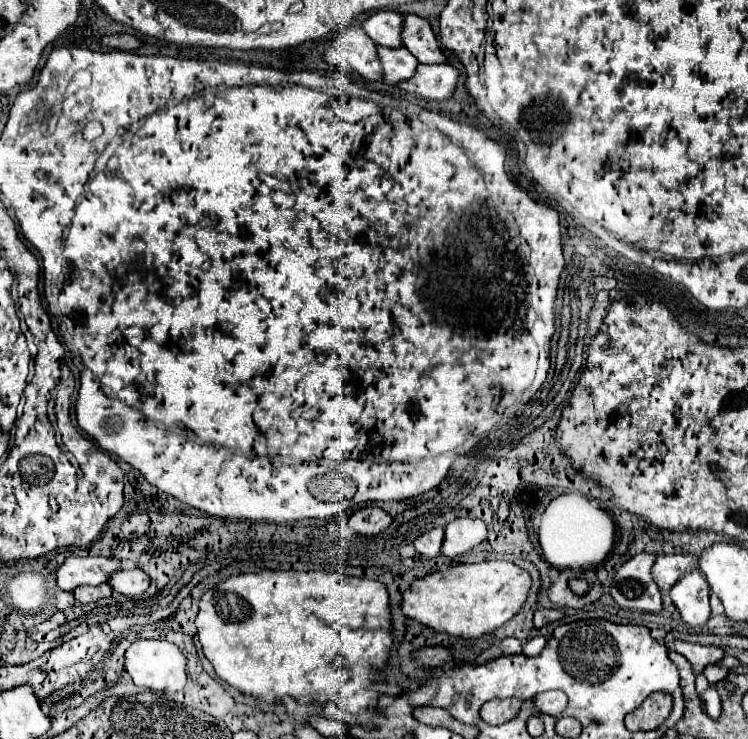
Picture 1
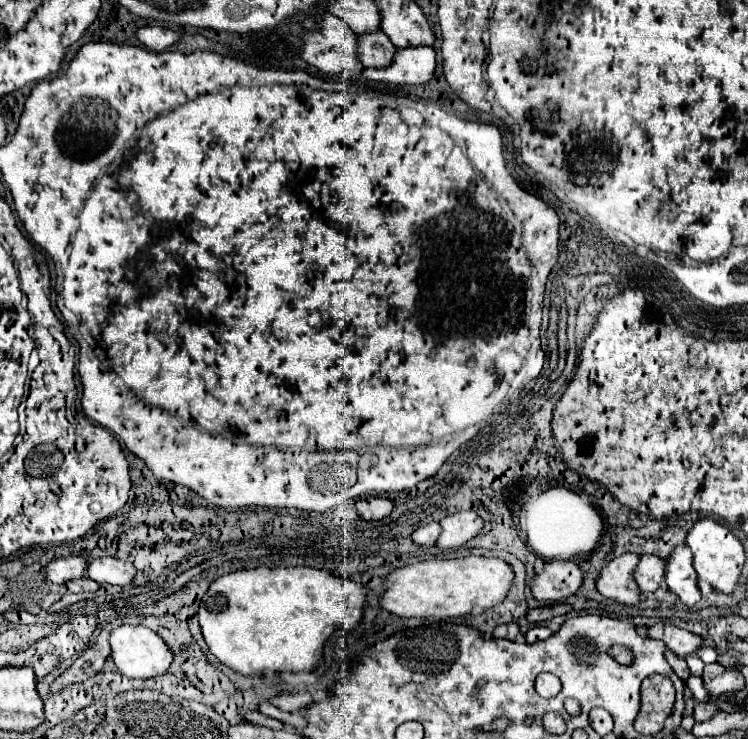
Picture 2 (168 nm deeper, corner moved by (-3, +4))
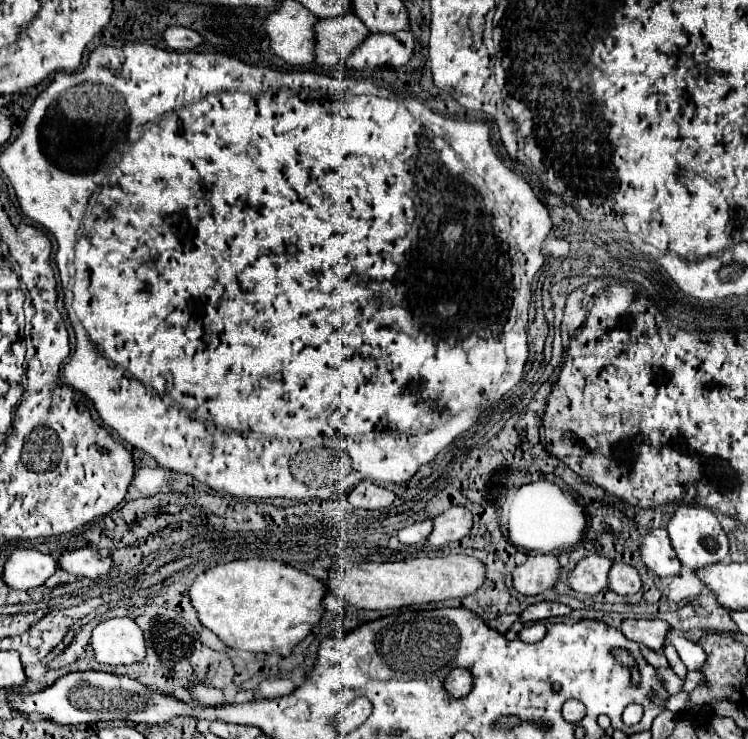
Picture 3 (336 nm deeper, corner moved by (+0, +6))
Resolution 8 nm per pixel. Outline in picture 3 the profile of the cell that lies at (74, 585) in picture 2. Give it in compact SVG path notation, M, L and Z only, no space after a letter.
M57 570L57 572L45 582L45 586L55 588L55 586L61 586L61 584L71 584L71 582L75 582L75 580L77 580L77 578L71 576L69 572L65 572L65 570Z

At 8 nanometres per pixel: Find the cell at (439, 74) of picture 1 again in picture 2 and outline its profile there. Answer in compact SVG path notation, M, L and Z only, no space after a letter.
M430 46L400 48L386 68L364 68L362 76L392 84L426 84L434 76L434 50Z

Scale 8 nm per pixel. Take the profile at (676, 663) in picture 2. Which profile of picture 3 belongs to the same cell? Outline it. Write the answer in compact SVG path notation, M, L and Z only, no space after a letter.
M641 646L641 652L643 652L643 656L645 656L645 660L651 664L651 666L655 666L655 668L666 667L670 668L668 661L663 653L655 652L655 650L651 650L651 648L647 648L647 646Z

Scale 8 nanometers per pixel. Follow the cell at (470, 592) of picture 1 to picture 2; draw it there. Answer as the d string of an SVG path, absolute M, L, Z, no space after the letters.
M466 556L456 560L418 562L396 568L384 578L380 608L402 618L460 618L468 616L472 608L486 610L500 604L510 592L512 580L512 568L498 558Z

